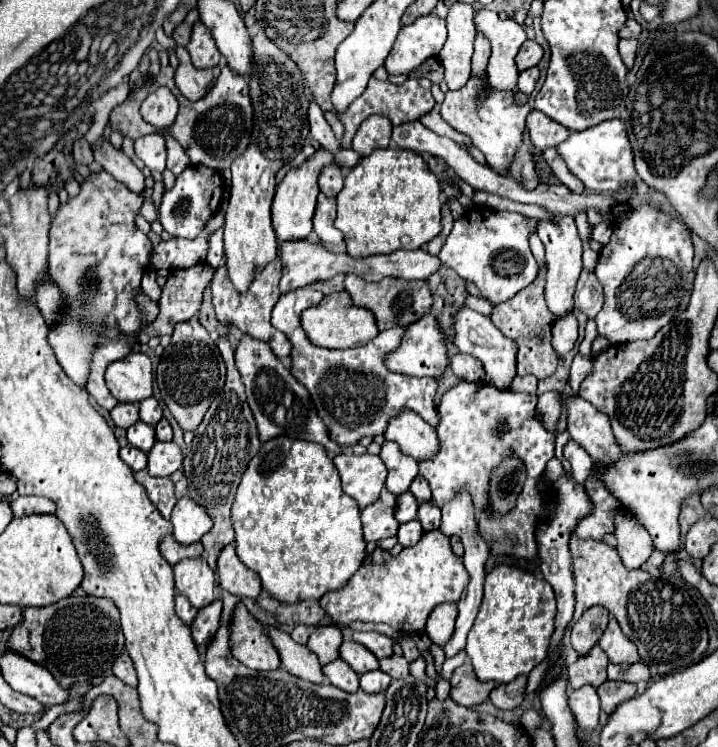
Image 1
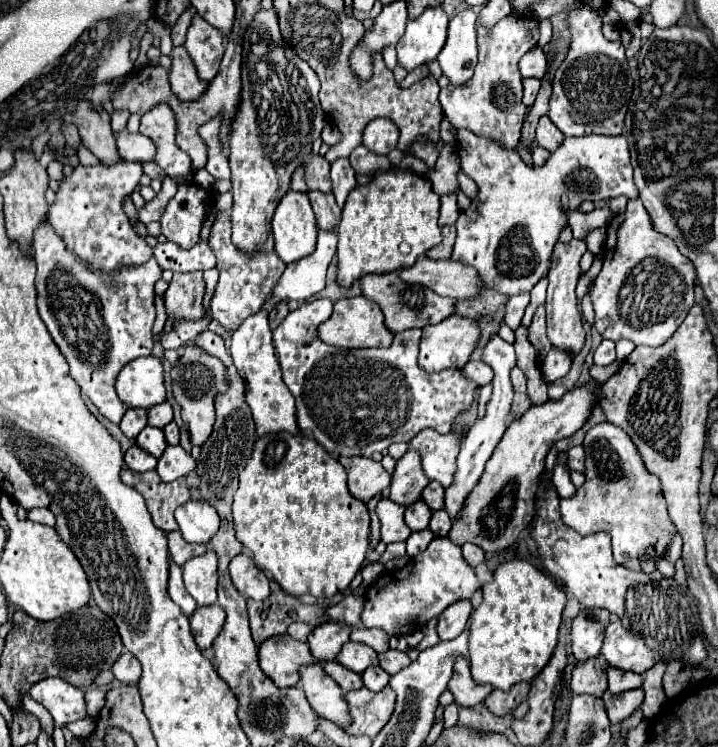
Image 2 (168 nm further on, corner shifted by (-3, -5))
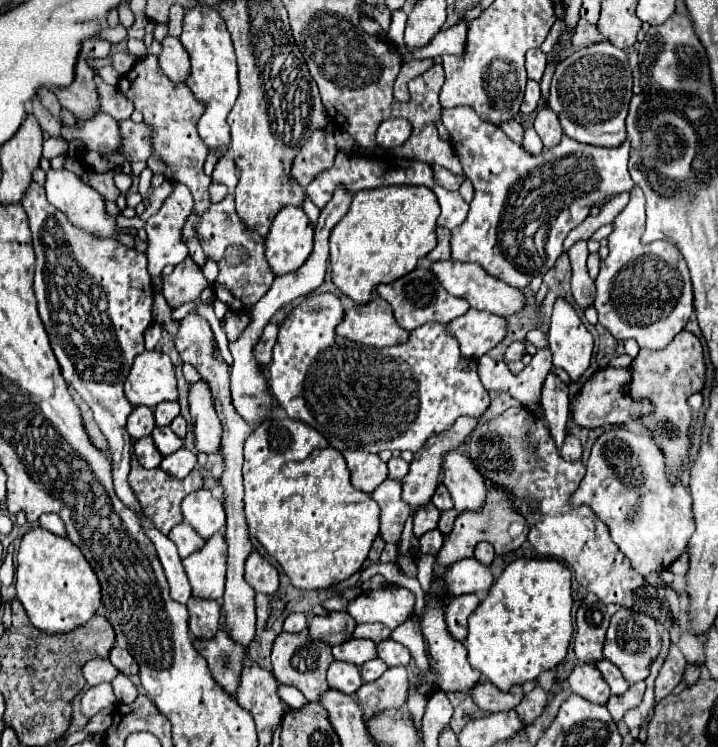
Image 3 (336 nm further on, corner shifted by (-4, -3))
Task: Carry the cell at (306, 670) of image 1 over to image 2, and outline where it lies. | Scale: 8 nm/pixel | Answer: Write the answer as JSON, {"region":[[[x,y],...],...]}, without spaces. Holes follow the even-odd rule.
{"region":[[[307,666],[301,672],[301,688],[315,712],[329,722],[337,724],[341,730],[347,730],[353,724],[349,716],[347,700],[343,698],[343,690],[335,680],[331,680],[321,666]]]}

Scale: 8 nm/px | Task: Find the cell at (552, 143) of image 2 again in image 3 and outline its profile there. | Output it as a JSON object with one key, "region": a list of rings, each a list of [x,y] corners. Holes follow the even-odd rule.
{"region":[[[540,108],[534,120],[534,130],[542,138],[542,144],[546,148],[552,148],[562,138],[562,126],[558,122],[558,116],[550,108]]]}

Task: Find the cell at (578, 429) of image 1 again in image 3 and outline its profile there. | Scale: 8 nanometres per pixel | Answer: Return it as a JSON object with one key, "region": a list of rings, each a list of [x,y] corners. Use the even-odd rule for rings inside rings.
{"region":[[[614,428],[602,432],[594,442],[590,458],[586,462],[586,476],[570,498],[570,506],[586,504],[610,528],[614,544],[632,562],[632,568],[642,576],[668,568],[682,554],[684,546],[694,534],[690,492],[680,484],[672,486],[666,480],[664,466],[666,464],[662,450],[648,434],[634,434],[626,428]]]}

